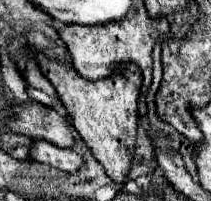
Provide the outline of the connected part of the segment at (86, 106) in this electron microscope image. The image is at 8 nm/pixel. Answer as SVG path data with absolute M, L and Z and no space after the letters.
M39 56L37 60L41 72L45 72L47 80L55 86L61 102L69 110L75 130L105 168L107 176L117 184L125 184L137 142L137 96L141 88L139 70L135 70L135 66L127 66L123 74L115 74L99 82L87 82L85 78L79 78L79 74L67 64L47 62L47 58Z

